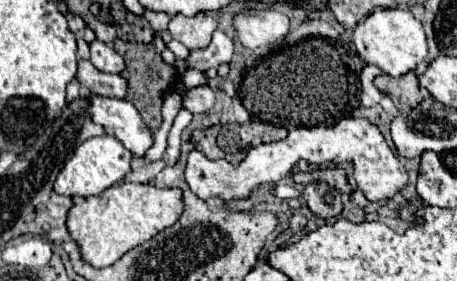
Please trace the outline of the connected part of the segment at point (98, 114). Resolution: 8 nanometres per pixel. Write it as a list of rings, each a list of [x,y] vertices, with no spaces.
[[[91,96],[91,118],[101,124],[107,132],[113,130],[115,138],[129,150],[133,156],[145,156],[153,146],[153,132],[143,124],[139,112],[129,100],[117,98],[99,98]]]

